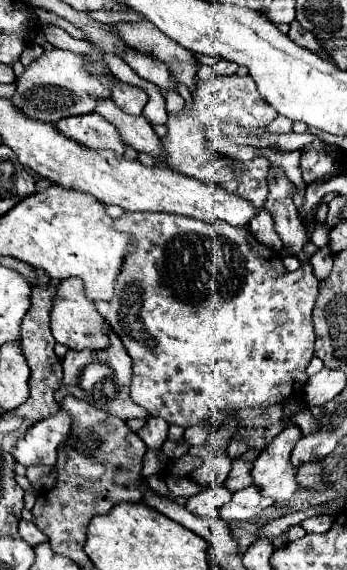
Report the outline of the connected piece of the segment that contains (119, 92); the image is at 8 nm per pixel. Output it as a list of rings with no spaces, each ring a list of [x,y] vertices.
[[[117,83],[113,87],[113,101],[125,113],[141,115],[143,107],[147,105],[147,93],[139,87],[133,87],[133,85],[127,85],[127,83]]]

